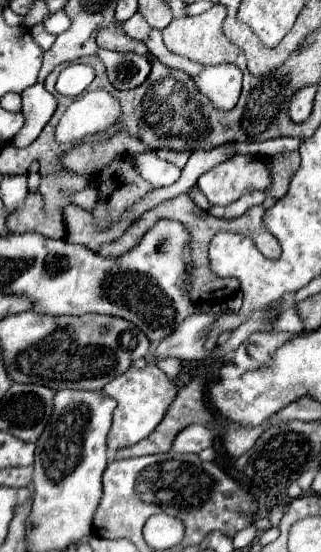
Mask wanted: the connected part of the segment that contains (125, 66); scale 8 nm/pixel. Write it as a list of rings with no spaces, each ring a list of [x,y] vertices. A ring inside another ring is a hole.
[[[102,50],[100,56],[104,56],[104,66],[118,66],[118,70],[120,70],[118,80],[122,80],[122,88],[126,88],[126,90],[138,88],[150,72],[148,58],[142,58],[134,52],[120,54],[120,52]]]

